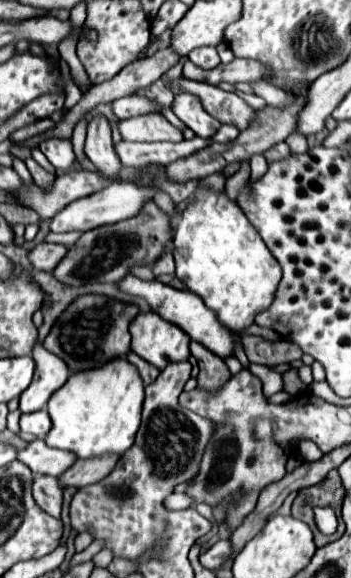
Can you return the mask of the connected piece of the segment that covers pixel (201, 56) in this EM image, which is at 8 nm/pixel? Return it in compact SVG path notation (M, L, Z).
M199 47L199 49L193 49L189 55L187 55L189 61L193 61L199 69L215 69L221 61L219 61L219 55L215 51L215 47Z

